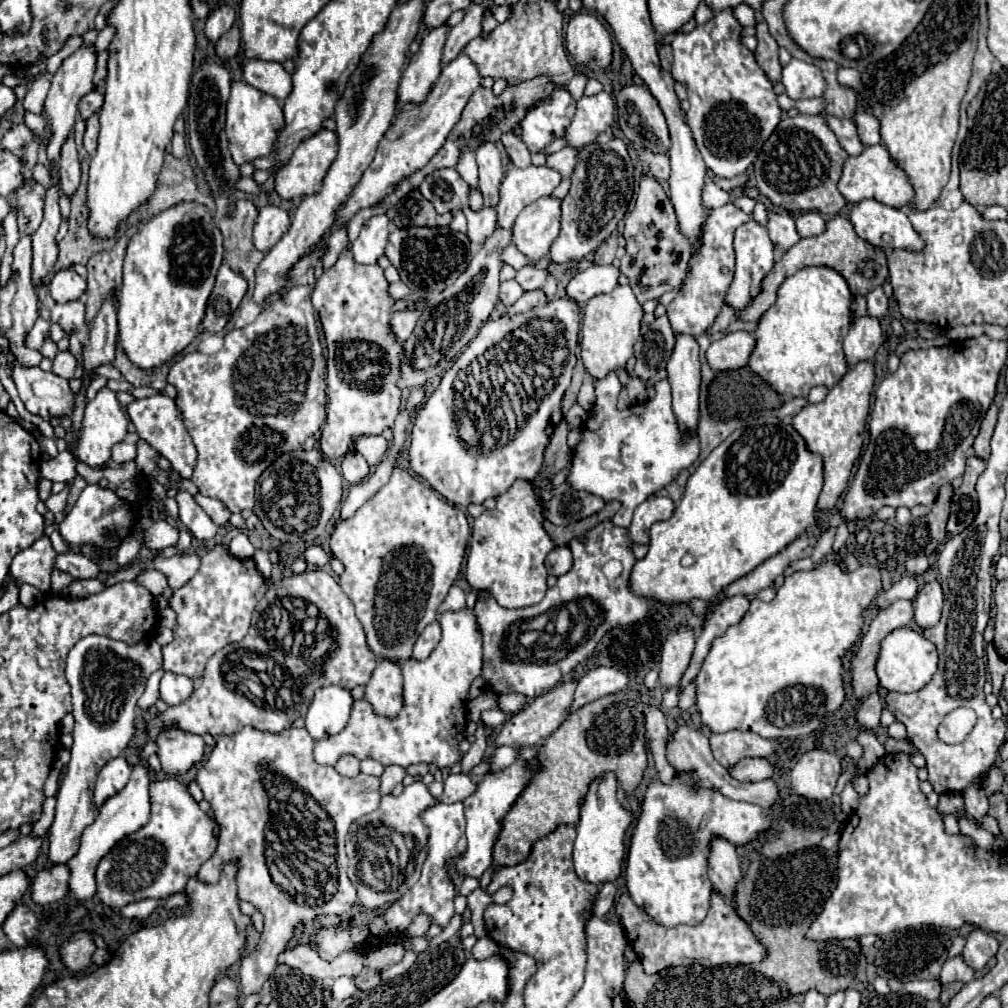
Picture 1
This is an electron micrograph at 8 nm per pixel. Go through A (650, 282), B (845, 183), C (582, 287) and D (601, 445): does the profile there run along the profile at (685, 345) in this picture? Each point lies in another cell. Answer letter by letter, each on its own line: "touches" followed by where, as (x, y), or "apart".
A: apart
B: apart
C: apart
D: touches (673, 410)

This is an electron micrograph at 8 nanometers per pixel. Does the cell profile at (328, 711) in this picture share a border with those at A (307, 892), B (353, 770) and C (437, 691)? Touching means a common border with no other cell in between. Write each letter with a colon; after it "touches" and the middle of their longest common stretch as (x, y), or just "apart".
A: touches (309, 734)
B: apart
C: touches (342, 729)

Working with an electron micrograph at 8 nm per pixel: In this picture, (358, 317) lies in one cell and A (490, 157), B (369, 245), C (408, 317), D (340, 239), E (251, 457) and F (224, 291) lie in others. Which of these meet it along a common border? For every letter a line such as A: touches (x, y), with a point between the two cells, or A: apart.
A: apart
B: touches (359, 262)
C: touches (392, 331)
D: touches (337, 258)
E: touches (324, 355)
F: apart

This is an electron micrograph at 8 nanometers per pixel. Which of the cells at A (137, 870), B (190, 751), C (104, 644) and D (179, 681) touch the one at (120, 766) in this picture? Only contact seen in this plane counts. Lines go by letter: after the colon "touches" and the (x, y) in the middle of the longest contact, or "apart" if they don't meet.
A: apart
B: apart
C: touches (94, 785)
D: apart

